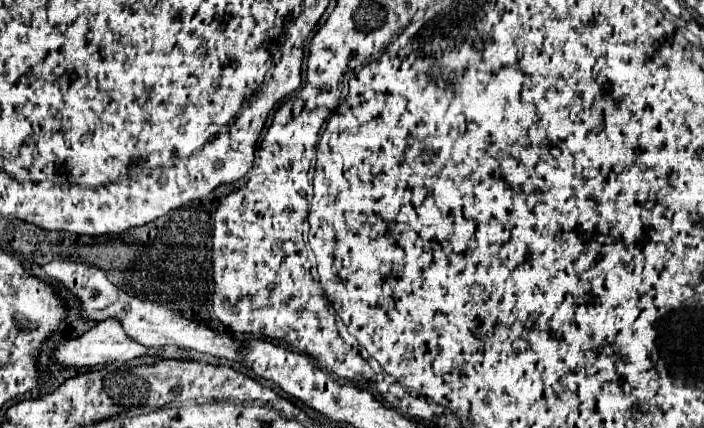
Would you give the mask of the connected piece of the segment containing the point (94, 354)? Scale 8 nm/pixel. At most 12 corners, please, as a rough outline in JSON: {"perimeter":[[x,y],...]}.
{"perimeter":[[118,320],[60,344],[68,366],[128,362],[148,354]]}

